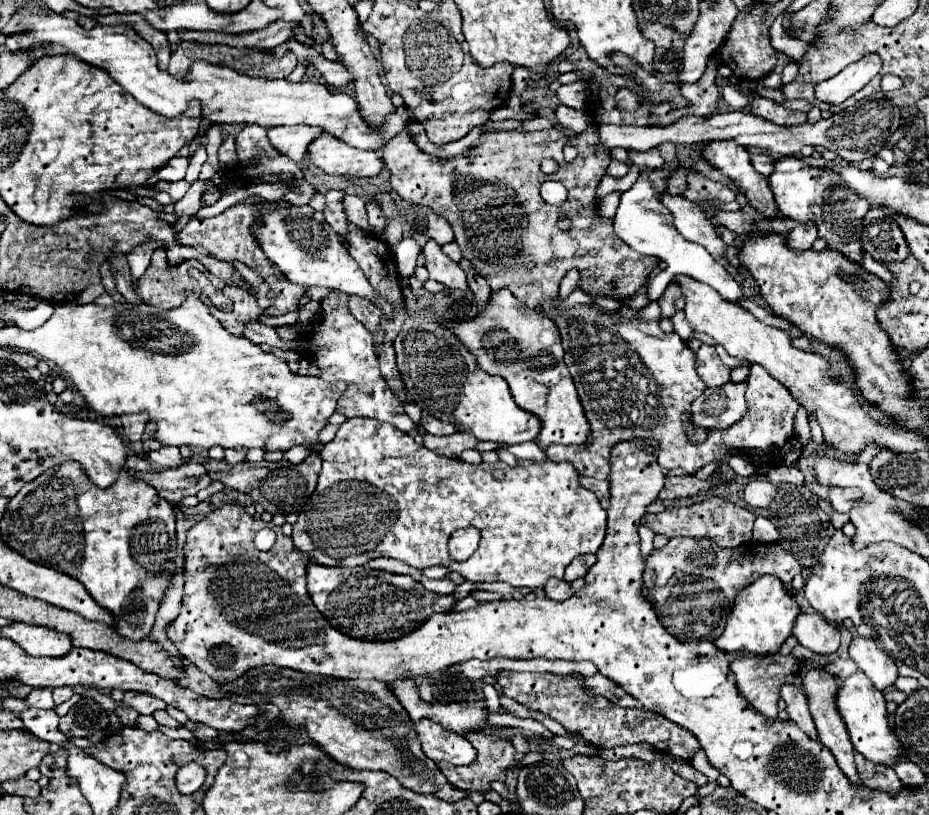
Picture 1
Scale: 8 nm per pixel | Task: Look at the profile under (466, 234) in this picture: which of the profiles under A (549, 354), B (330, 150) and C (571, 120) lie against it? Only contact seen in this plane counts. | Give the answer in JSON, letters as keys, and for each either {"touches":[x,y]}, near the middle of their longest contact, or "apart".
{"A":{"touches":[516,297]},"B":{"touches":[382,160]},"C":{"touches":[584,130]}}

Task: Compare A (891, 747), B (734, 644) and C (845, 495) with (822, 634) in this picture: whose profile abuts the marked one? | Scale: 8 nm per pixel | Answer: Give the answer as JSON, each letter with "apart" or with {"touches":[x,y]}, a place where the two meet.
{"A":{"touches":[839,641]},"B":{"touches":[793,623]},"C":"apart"}

